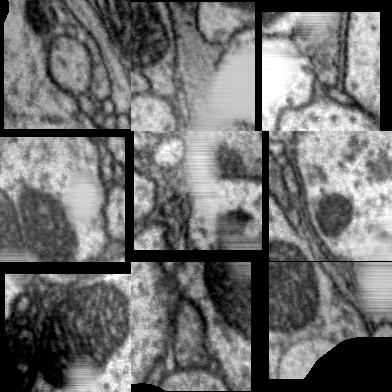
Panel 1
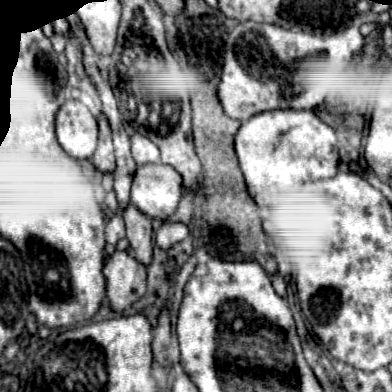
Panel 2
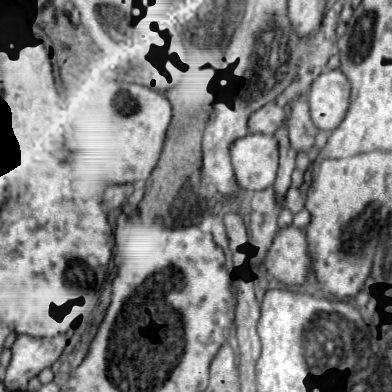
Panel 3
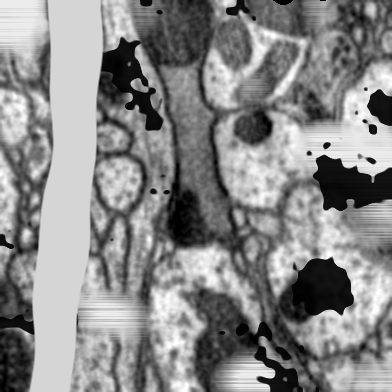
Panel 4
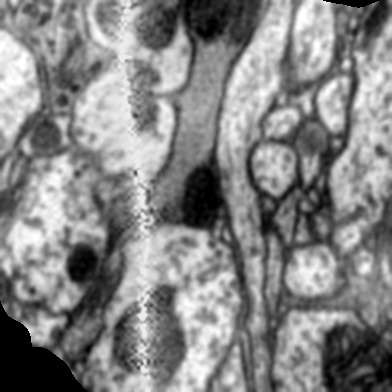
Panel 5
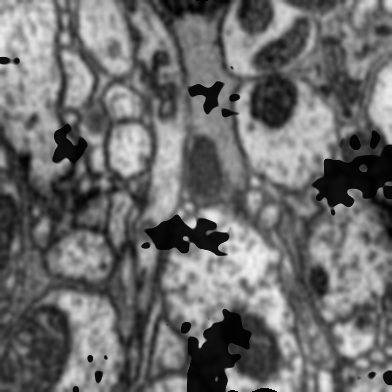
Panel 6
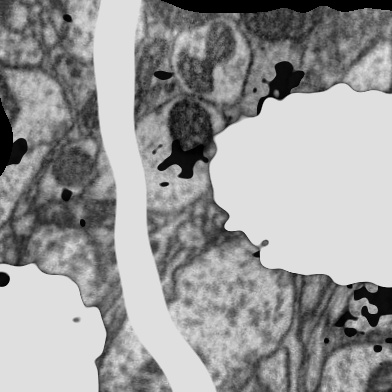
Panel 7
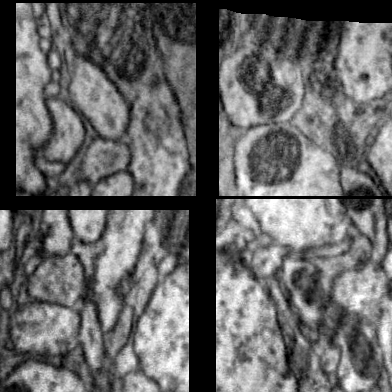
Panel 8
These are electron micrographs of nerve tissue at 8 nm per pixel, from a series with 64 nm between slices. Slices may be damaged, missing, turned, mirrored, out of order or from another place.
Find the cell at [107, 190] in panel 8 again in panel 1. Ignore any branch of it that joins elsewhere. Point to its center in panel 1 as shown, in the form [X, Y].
[149, 119]

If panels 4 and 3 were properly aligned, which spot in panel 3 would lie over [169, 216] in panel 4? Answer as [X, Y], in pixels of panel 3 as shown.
[207, 196]

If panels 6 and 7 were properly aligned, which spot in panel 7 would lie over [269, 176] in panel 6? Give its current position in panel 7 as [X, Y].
[190, 198]

